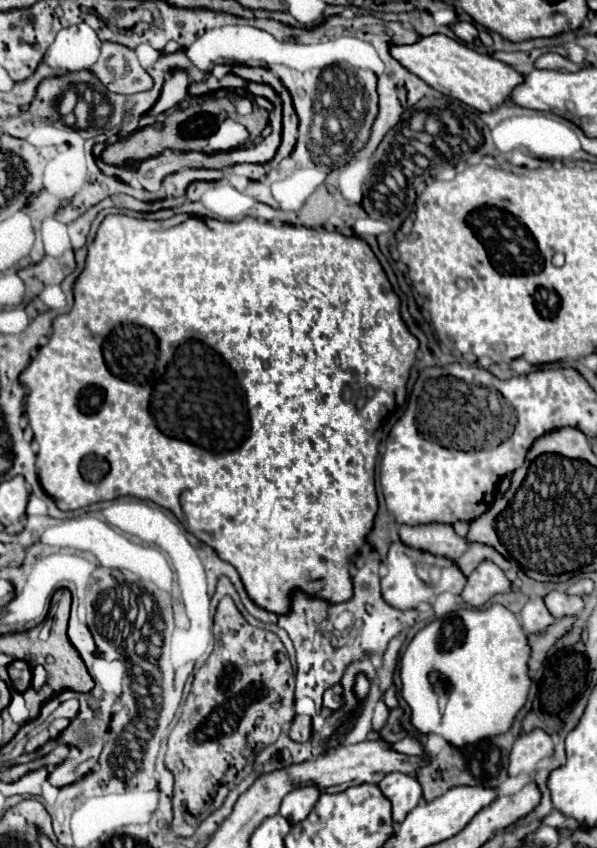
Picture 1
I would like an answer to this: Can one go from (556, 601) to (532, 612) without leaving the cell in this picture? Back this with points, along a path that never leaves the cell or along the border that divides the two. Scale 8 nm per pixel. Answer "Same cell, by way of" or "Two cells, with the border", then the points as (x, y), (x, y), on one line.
Two cells, with the border (544, 599), (545, 605), (548, 607), (550, 614), (552, 614), (552, 616), (555, 619), (557, 619)

